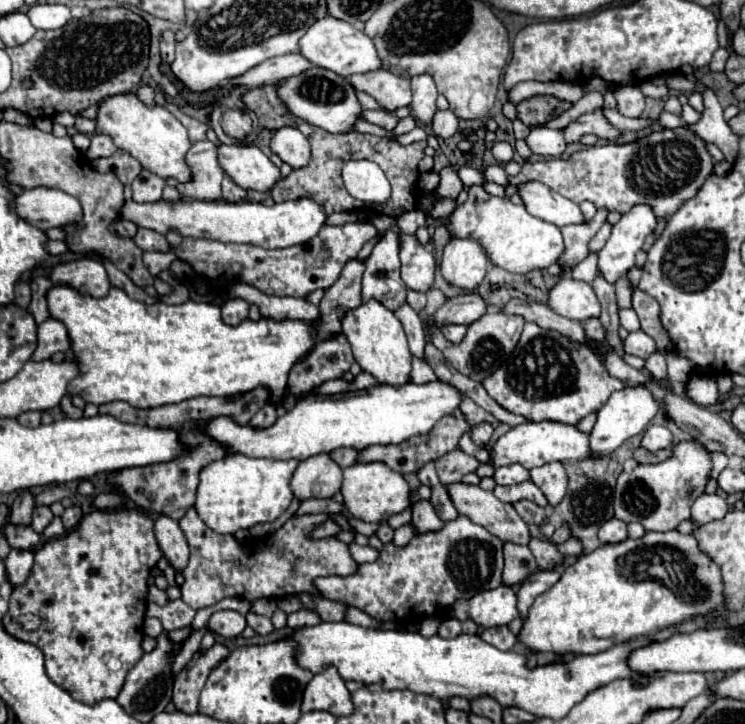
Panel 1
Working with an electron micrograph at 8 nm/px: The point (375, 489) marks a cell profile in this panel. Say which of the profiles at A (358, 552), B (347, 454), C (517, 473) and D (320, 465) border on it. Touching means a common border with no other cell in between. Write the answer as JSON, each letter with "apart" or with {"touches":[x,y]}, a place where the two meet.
{"A":"apart","B":{"touches":[350,465]},"C":"apart","D":{"touches":[342,479]}}

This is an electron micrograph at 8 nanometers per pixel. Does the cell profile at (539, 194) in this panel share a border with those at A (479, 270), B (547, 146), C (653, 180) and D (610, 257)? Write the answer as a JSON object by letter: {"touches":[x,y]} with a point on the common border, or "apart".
{"A":"apart","B":"apart","C":{"touches":[550,188]},"D":"apart"}

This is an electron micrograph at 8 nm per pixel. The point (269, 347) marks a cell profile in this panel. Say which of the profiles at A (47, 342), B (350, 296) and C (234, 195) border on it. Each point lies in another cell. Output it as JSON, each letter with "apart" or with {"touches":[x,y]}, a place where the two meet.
{"A":{"touches":[65,329]},"B":{"touches":[316,333]},"C":"apart"}

